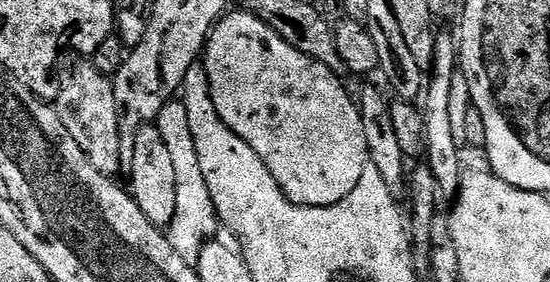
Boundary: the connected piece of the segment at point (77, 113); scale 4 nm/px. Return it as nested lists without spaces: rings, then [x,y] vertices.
[[[79,61],[67,72],[62,72],[58,80],[59,98],[54,100],[55,112],[61,117],[65,129],[73,133],[73,141],[81,145],[85,157],[93,161],[93,169],[102,175],[118,176],[119,162],[125,159],[125,144],[119,136],[119,114],[115,100],[115,84],[107,79],[91,64],[91,61]]]

